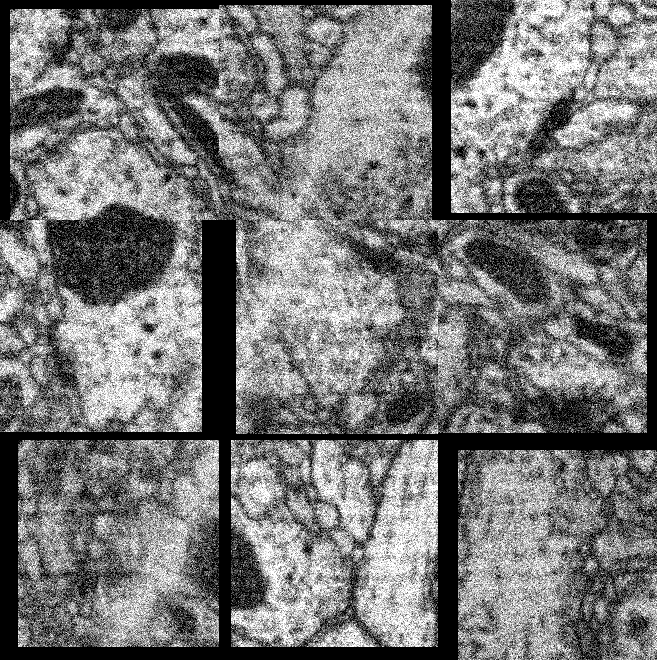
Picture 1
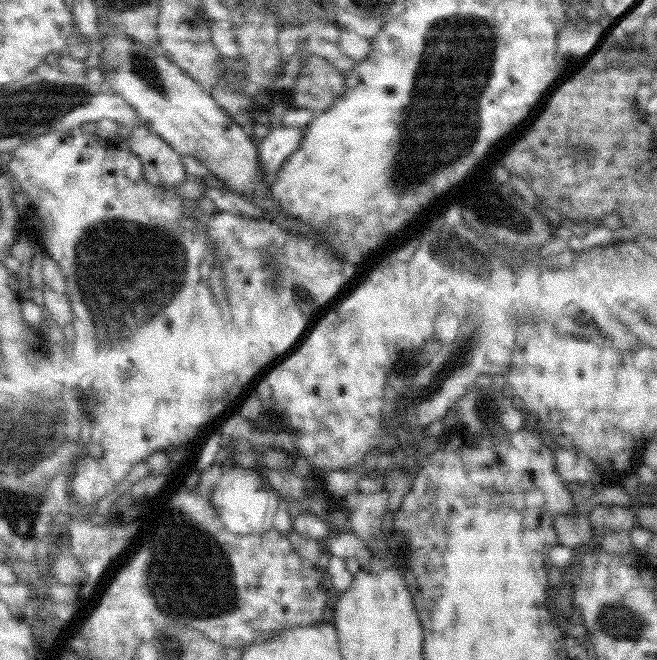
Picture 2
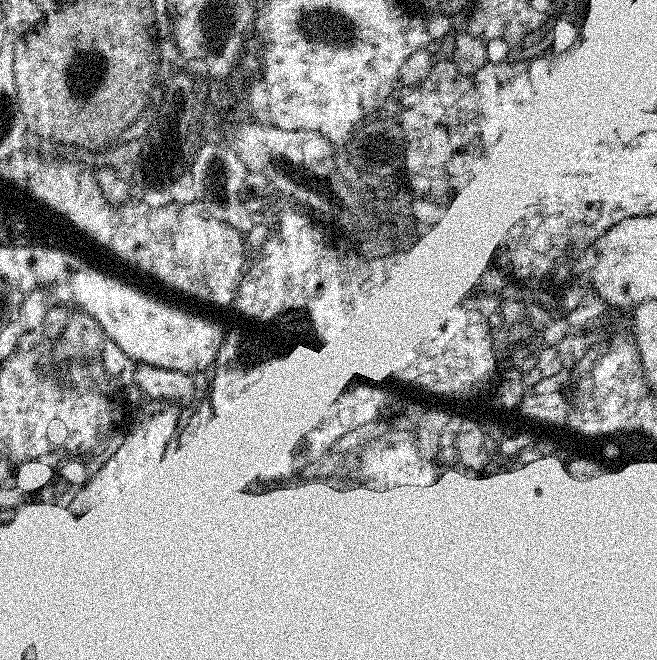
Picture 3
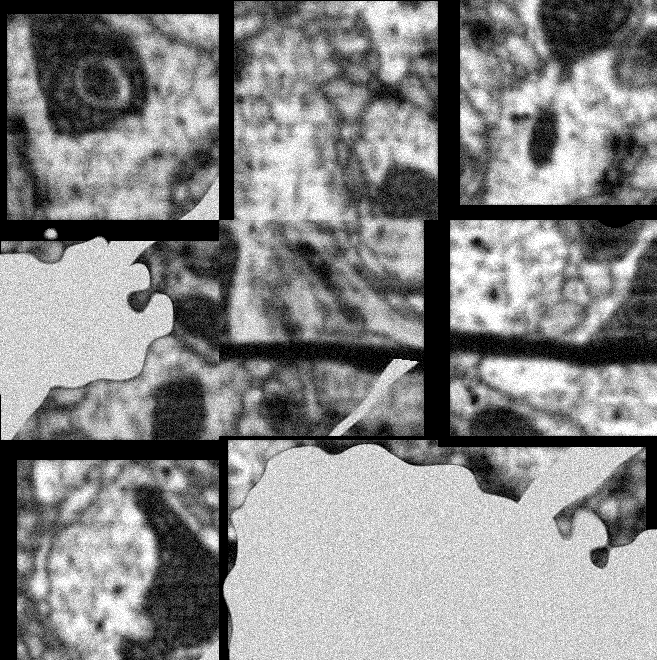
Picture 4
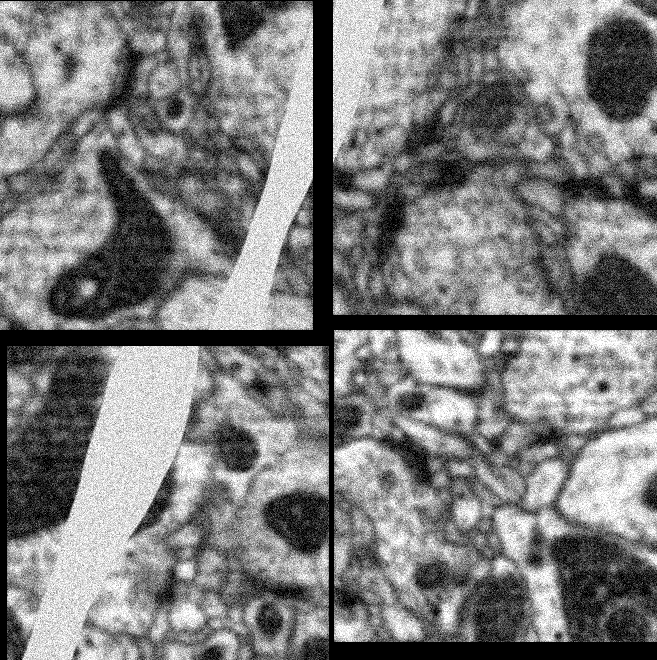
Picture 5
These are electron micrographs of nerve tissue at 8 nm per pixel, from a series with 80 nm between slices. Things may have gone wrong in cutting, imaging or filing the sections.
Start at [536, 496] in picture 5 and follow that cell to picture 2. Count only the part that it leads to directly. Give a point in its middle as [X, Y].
[282, 141]

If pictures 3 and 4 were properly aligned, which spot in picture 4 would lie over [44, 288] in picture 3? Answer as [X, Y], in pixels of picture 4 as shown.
[597, 280]

